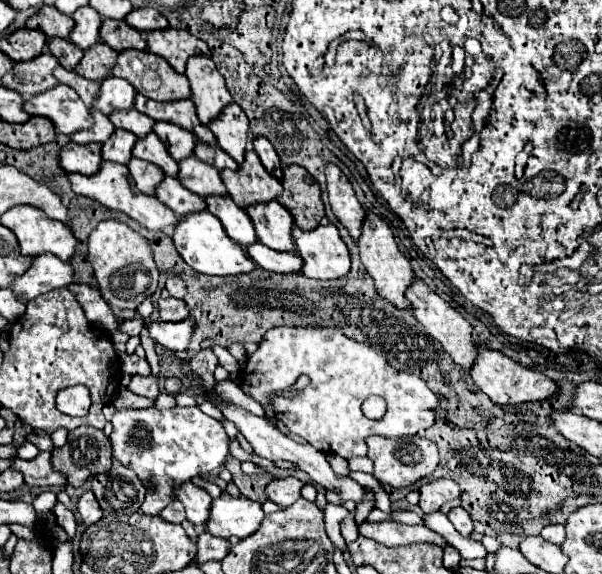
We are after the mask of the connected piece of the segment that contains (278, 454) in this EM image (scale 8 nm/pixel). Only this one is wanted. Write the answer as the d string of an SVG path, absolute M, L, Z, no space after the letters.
M182 361L180 371L182 371L182 375L190 381L190 385L192 385L198 393L208 395L208 397L212 399L212 403L222 411L222 415L238 427L238 431L240 431L240 433L246 437L246 441L252 445L254 455L258 455L258 457L266 457L266 459L270 459L270 461L278 461L278 459L282 459L282 461L290 461L290 463L294 463L294 465L296 465L300 471L304 471L316 485L320 485L320 487L324 487L324 489L332 489L332 491L336 491L344 501L350 499L350 501L354 501L354 503L360 503L360 501L364 499L364 489L362 489L354 479L350 479L350 477L336 477L336 475L334 475L334 471L332 471L332 467L328 465L326 455L324 455L322 451L314 449L314 447L308 445L308 443L306 443L306 445L296 443L294 439L282 435L282 433L280 433L272 423L268 423L266 419L260 419L260 417L252 415L250 411L246 411L246 409L242 409L242 407L230 403L230 401L224 399L222 395L218 395L218 393L216 393L216 387L210 387L210 389L208 389L208 387L204 385L204 381L192 371L192 367L188 365L188 361Z

